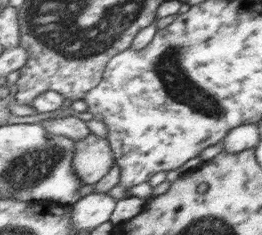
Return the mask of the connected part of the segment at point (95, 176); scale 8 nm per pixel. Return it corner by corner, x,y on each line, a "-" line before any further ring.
88,134
78,142
75,159
75,173
83,185
95,185
106,177
114,167
114,153
108,139

